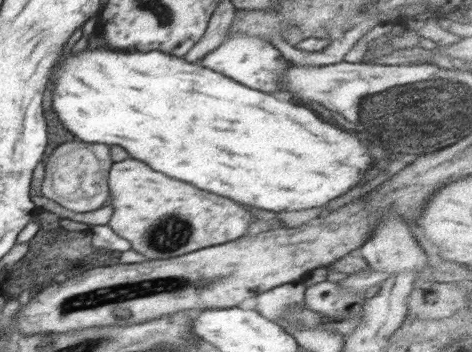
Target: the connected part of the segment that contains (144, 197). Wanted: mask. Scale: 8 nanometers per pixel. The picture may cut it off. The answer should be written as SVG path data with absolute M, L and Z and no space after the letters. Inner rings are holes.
M128 158L115 162L107 183L112 206L107 225L127 240L132 250L145 256L146 261L174 258L236 240L248 234L246 230L252 222L252 214L240 204L156 172L140 160Z

